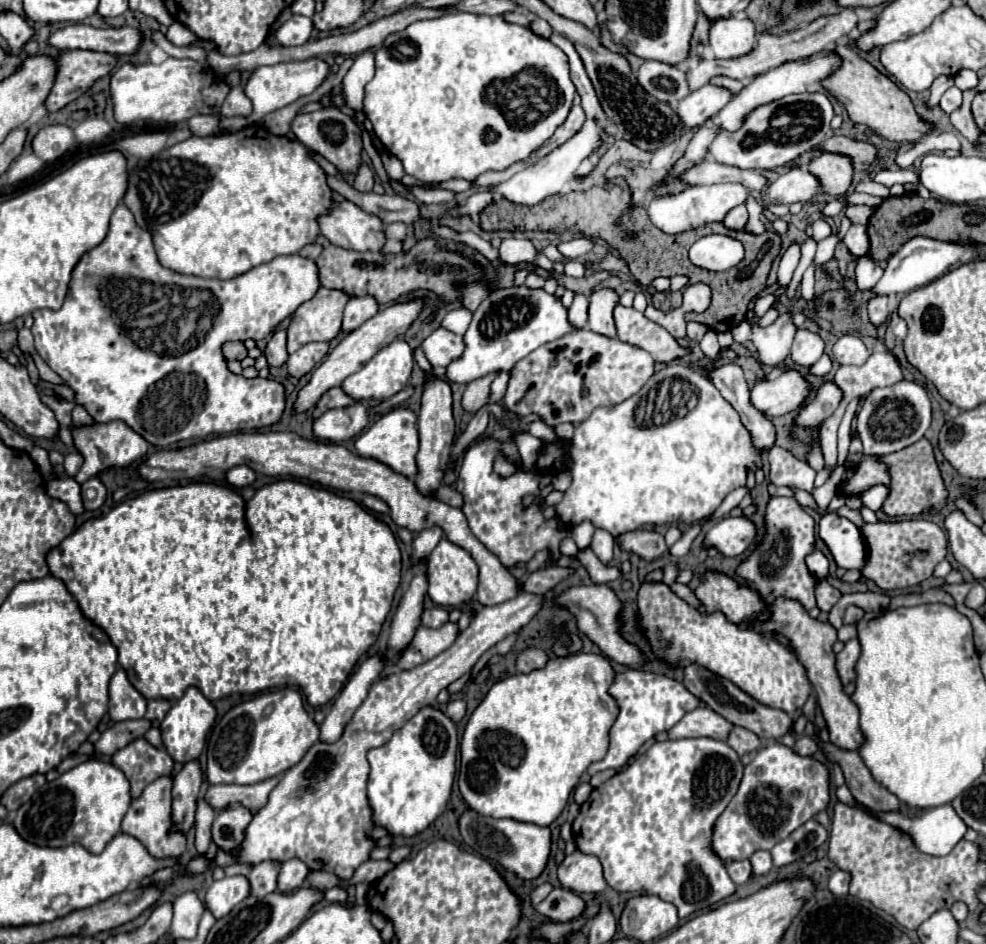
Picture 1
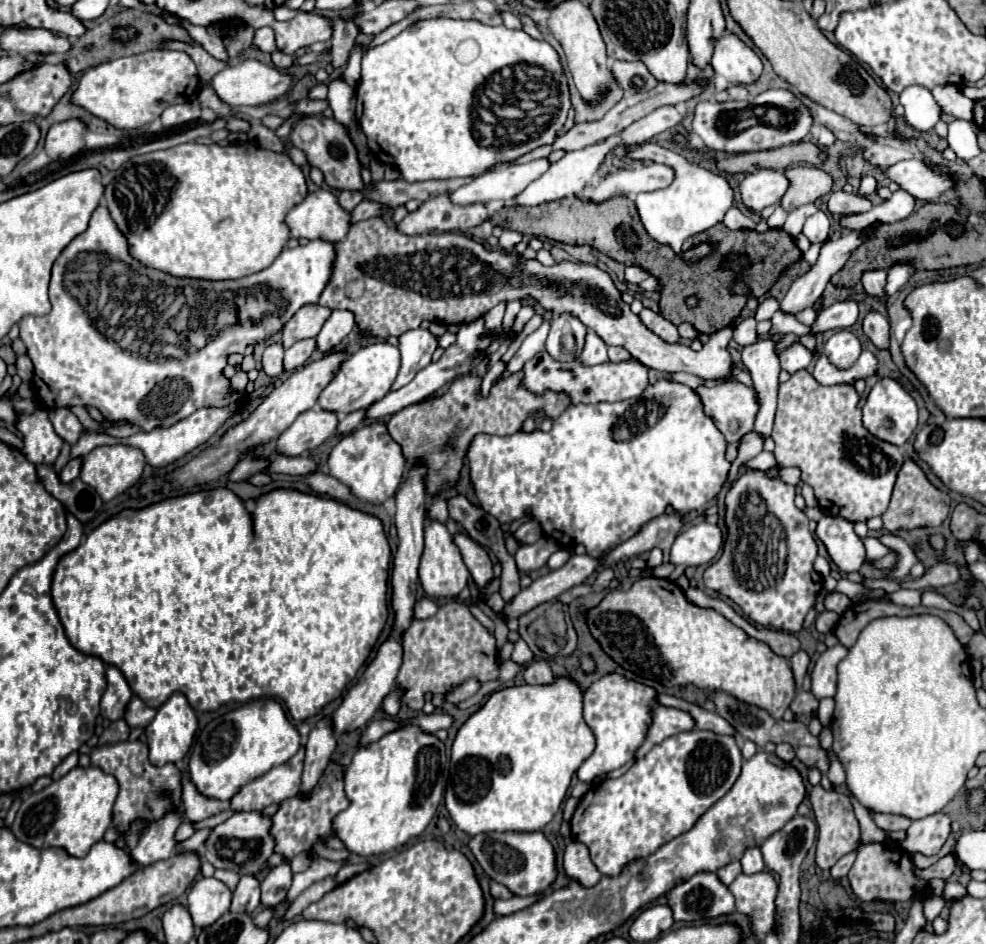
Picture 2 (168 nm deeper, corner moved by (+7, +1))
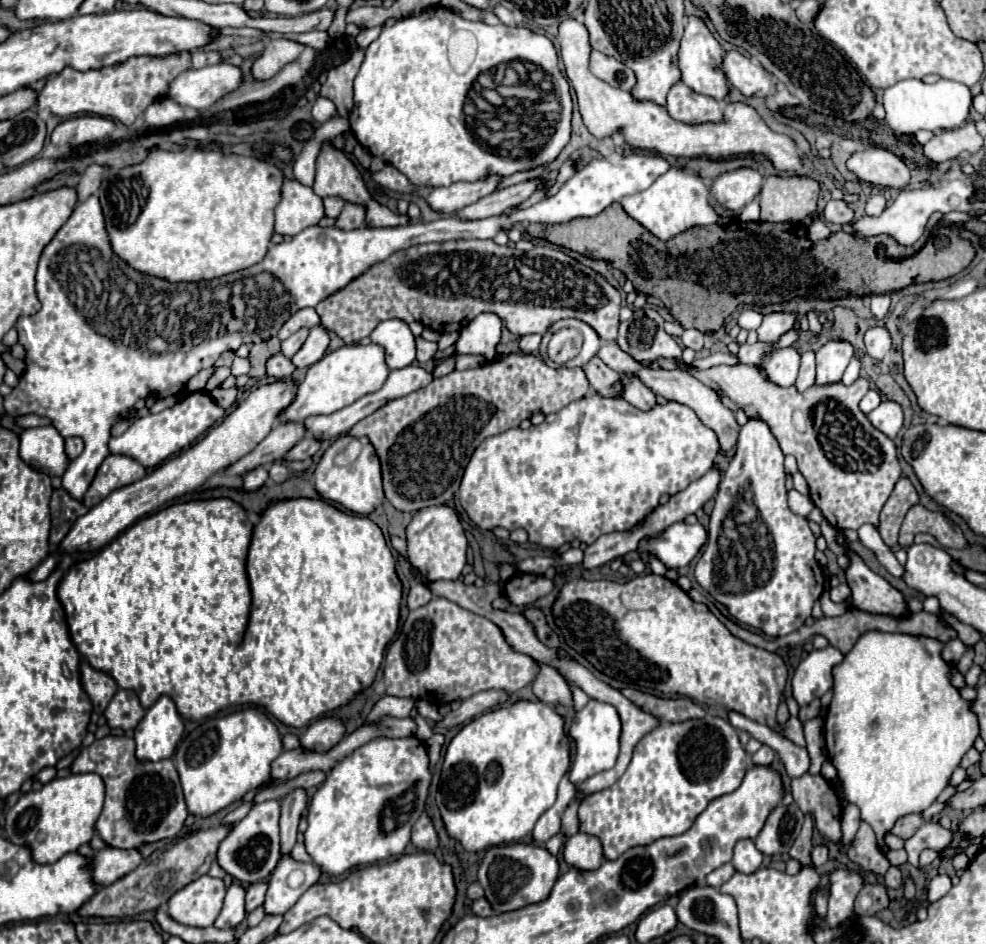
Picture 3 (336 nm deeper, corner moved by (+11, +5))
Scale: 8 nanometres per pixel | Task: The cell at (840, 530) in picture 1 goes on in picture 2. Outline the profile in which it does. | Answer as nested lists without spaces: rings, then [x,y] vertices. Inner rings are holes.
[[[824,515],[818,521],[816,535],[826,545],[830,559],[838,565],[840,571],[844,571],[844,573],[858,571],[862,567],[862,563],[866,561],[864,543],[854,533],[854,527],[850,521]]]

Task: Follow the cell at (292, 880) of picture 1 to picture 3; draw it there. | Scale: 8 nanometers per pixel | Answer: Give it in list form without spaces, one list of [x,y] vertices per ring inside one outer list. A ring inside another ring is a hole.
[[[258,881],[258,883],[252,883],[248,887],[248,893],[246,893],[246,911],[248,913],[264,903],[266,891],[268,891],[268,883],[266,881]]]

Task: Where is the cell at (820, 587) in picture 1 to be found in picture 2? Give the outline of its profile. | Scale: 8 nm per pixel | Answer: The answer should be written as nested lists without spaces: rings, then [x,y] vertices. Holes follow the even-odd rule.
[[[830,593],[830,595],[824,599],[824,605],[826,605],[826,609],[842,615],[842,613],[852,605],[852,601],[850,601],[846,595],[842,595],[842,593]]]

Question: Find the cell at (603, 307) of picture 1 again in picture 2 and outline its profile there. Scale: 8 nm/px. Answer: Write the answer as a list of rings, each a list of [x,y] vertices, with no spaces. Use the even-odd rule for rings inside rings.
[[[588,333],[586,335],[586,345],[584,351],[580,355],[580,363],[584,367],[592,367],[592,365],[600,365],[608,361],[608,345],[604,345],[604,341],[600,337],[596,337],[596,333]]]

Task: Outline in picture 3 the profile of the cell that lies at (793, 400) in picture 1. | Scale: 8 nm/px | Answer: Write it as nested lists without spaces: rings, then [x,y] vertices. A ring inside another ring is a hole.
[[[642,369],[642,371],[636,371],[634,375],[638,375],[644,381],[644,385],[650,387],[656,395],[662,395],[668,401],[678,401],[678,403],[688,405],[698,415],[698,419],[716,433],[722,451],[728,453],[736,445],[738,433],[740,433],[740,423],[736,421],[736,413],[732,409],[728,409],[720,401],[720,395],[712,393],[712,389],[708,389],[708,385],[704,385],[702,381],[698,381],[696,377],[692,377],[690,373],[684,373],[680,369],[672,369],[672,371],[666,371],[666,369],[658,369],[658,371]]]

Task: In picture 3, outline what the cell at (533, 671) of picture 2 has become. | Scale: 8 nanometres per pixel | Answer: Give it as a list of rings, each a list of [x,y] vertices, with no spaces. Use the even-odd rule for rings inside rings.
[[[548,665],[540,667],[540,673],[532,681],[532,689],[534,689],[534,695],[544,703],[572,705],[572,695],[570,695],[568,683],[556,669],[552,669]]]

